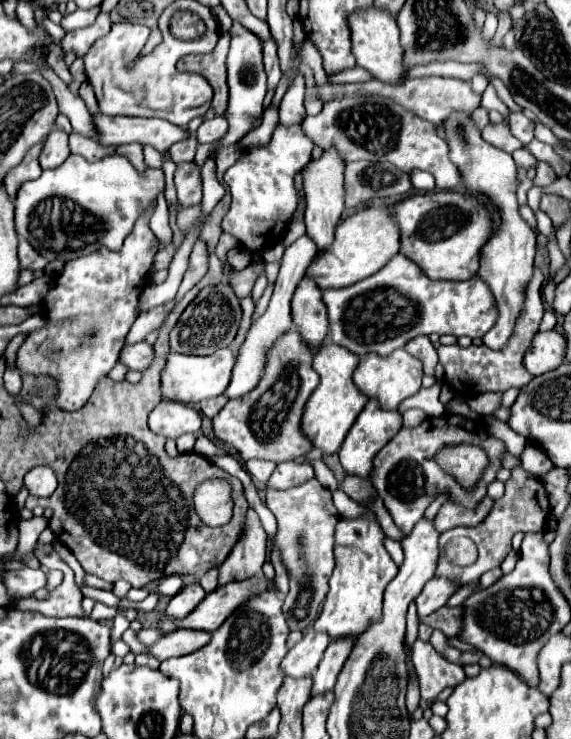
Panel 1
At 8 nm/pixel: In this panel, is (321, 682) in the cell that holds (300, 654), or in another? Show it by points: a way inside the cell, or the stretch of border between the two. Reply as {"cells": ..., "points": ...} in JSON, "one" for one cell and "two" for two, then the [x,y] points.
{"cells":"two","points":[[311,677],[311,675],[315,673],[315,671],[318,669],[319,663],[322,661],[324,652],[326,651],[326,648],[331,644],[331,641]]}

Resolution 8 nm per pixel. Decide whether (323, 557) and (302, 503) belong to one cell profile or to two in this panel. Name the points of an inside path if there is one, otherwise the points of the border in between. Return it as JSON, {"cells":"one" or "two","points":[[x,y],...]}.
{"cells":"one","points":[[311,521]]}

